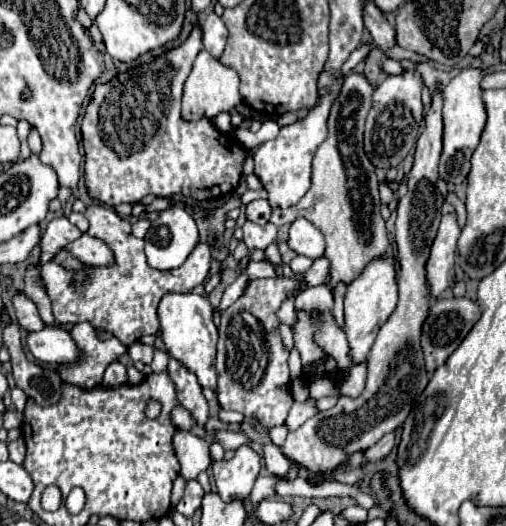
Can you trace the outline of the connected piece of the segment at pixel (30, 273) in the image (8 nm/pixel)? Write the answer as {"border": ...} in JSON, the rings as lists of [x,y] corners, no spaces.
{"border":[[[39,263],[27,265],[27,271],[25,271],[25,289],[23,291],[37,305],[39,315],[41,315],[41,319],[43,319],[45,325],[59,325],[59,327],[63,327],[67,331],[73,329],[73,323],[57,323],[57,319],[53,317],[51,299],[47,297],[47,291],[41,285],[41,265]]]}

